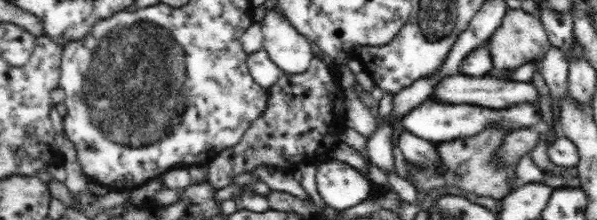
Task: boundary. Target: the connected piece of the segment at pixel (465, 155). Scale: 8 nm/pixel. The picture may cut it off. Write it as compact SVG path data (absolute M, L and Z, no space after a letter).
M485 128L483 132L479 132L477 136L469 136L469 138L459 138L459 140L451 140L451 142L437 142L435 149L437 155L441 159L441 166L433 166L433 168L418 168L414 164L407 164L411 168L410 176L405 179L414 183L418 187L418 198L423 200L430 190L433 188L443 188L448 186L457 186L461 190L471 192L477 196L491 196L499 201L506 197L511 190L517 188L515 186L517 177L515 174L515 166L504 166L500 162L500 158L496 156L498 148L503 142L504 136L509 134L508 128Z

